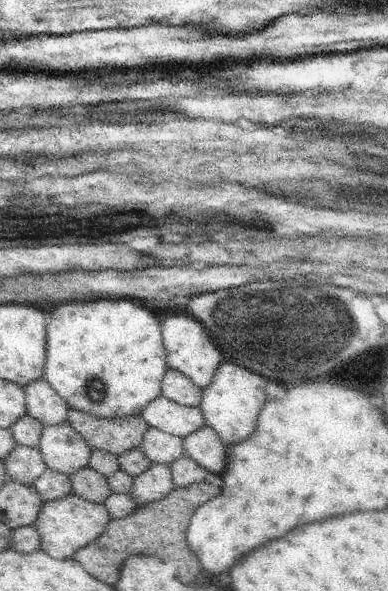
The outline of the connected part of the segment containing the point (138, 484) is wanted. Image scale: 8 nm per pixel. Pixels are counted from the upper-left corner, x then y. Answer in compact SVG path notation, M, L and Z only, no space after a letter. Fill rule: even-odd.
M151 463L147 471L133 479L131 497L138 506L163 499L174 488L170 465Z

